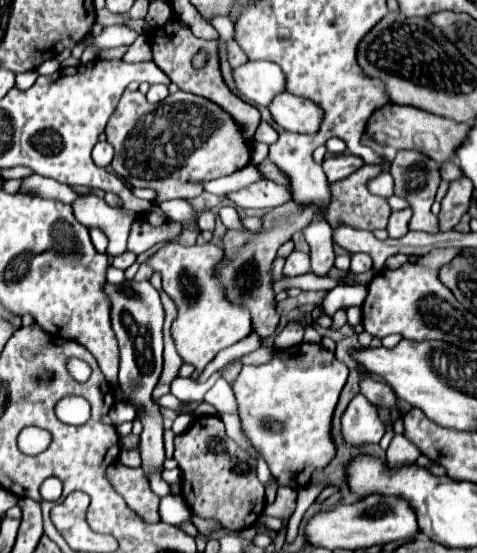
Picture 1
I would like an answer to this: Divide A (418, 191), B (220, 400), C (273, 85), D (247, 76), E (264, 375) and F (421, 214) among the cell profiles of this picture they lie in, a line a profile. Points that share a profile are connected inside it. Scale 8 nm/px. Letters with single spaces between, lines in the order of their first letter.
A F
B
C D
E

